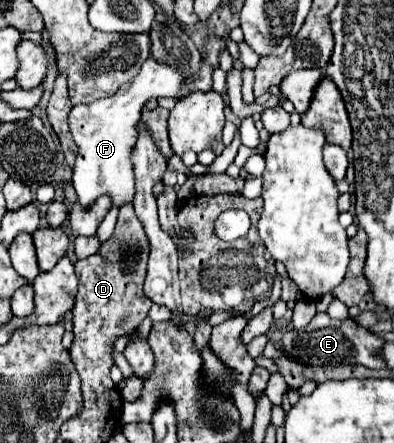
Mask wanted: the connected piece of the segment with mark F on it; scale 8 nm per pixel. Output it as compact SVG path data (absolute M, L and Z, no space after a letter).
M207 35L205 37L205 57L201 61L199 71L193 79L187 79L173 65L157 63L155 59L147 59L141 71L127 81L113 97L99 99L89 105L75 105L69 113L69 129L73 141L77 143L77 159L73 165L73 185L83 207L91 207L97 195L111 195L115 205L125 205L133 201L135 179L133 179L133 161L131 153L137 143L137 125L141 119L141 111L149 99L173 97L181 99L193 91L211 91L213 71L219 67L219 55L227 49L229 37Z

